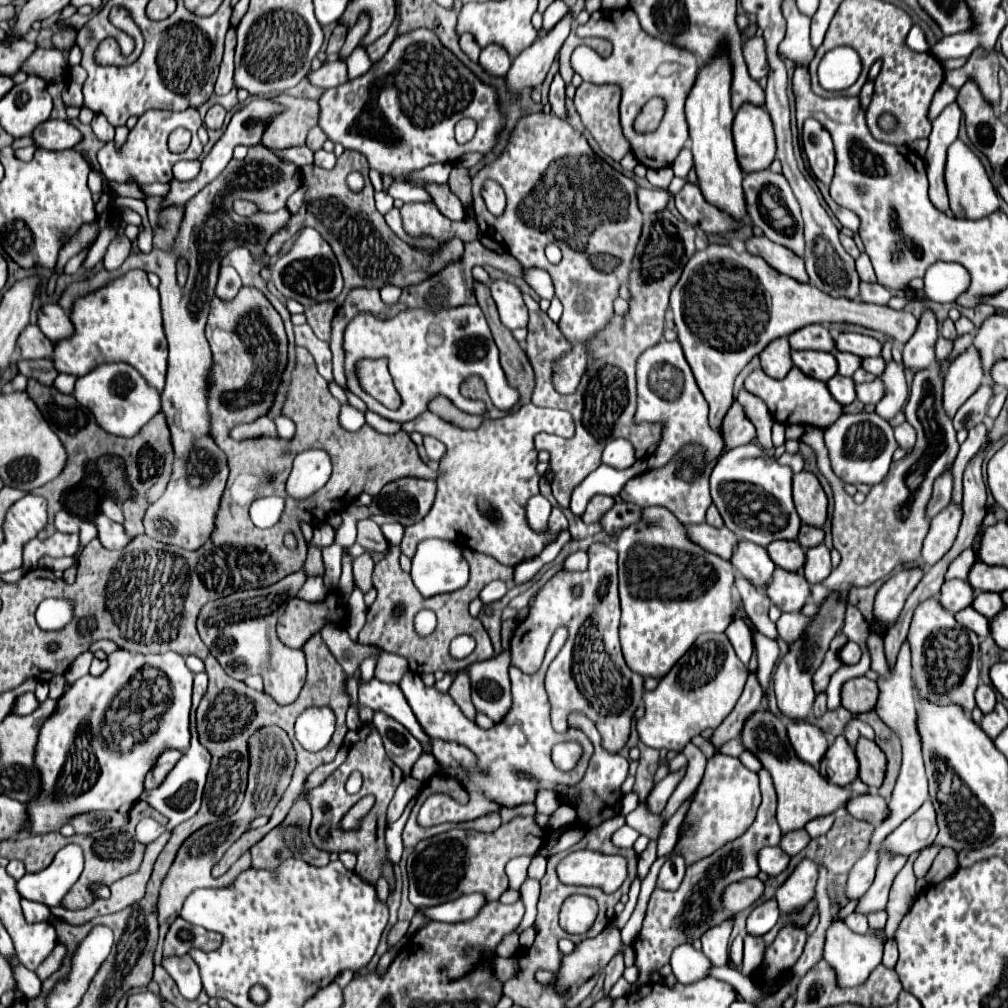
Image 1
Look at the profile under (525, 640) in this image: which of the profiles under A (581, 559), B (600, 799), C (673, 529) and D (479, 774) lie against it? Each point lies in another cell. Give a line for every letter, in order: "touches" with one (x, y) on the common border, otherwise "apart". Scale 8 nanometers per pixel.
A: touches (579, 570)
B: touches (595, 727)
C: touches (620, 644)
D: touches (546, 673)

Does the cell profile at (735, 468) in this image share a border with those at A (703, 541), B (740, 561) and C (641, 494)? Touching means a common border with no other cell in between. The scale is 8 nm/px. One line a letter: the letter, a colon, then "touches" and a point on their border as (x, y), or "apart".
A: touches (732, 532)
B: touches (753, 542)
C: touches (708, 481)

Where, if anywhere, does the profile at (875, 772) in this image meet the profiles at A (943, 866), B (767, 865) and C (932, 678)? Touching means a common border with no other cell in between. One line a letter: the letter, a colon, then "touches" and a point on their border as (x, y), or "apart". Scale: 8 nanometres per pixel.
A: apart
B: apart
C: apart

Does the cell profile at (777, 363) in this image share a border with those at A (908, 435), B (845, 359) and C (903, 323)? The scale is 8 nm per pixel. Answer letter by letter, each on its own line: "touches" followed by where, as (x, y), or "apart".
A: apart
B: apart
C: touches (769, 343)

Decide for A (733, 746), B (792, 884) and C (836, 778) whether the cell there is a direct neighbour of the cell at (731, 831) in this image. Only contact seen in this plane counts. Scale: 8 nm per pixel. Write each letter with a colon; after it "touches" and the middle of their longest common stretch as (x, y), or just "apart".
A: touches (726, 755)
B: apart
C: apart

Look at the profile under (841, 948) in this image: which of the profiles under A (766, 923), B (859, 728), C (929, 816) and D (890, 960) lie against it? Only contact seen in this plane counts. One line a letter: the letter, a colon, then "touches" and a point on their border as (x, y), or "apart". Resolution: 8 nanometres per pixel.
A: apart
B: apart
C: apart
D: touches (882, 952)

